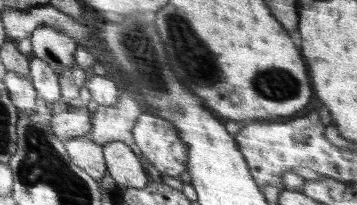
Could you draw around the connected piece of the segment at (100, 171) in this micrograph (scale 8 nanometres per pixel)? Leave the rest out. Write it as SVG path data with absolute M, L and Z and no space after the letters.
M90 136L74 137L66 141L73 161L82 167L95 180L102 180L110 175L104 146Z

